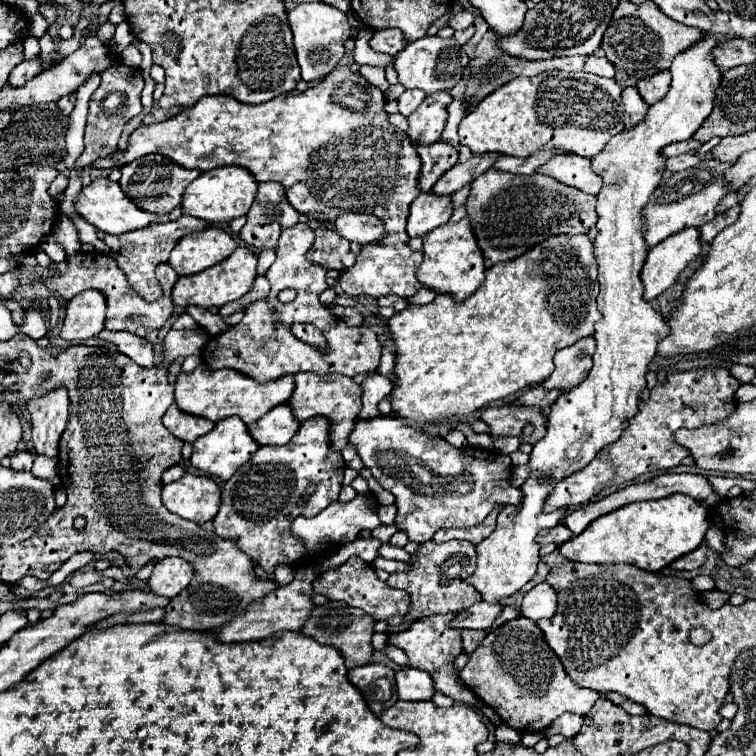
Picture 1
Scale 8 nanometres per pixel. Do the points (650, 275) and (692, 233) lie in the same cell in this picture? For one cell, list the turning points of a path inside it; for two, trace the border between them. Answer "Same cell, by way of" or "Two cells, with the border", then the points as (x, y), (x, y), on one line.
Same cell, by way of (659, 261)

